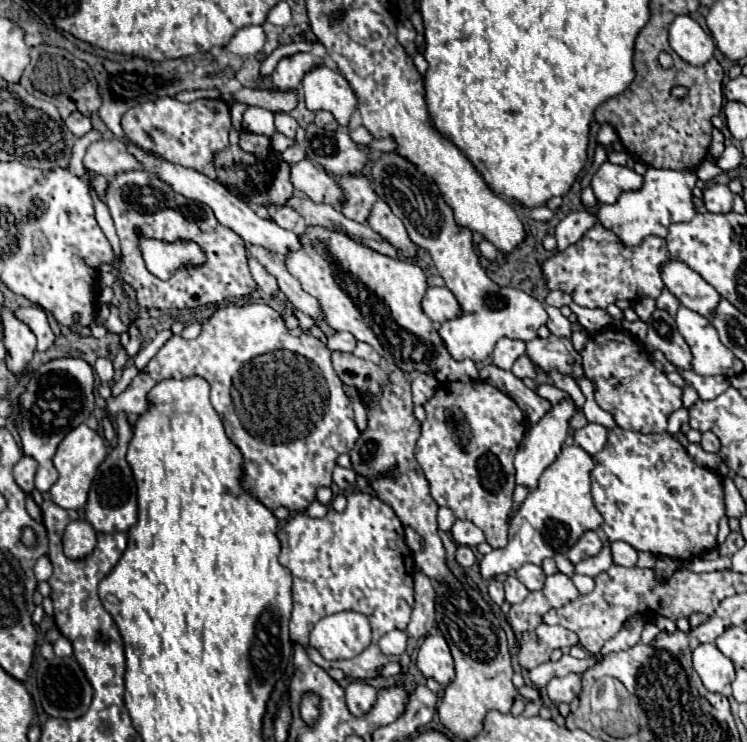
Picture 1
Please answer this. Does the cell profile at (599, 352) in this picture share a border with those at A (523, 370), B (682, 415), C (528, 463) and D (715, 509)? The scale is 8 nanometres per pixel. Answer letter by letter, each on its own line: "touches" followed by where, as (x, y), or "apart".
A: apart
B: touches (670, 414)
C: apart
D: touches (640, 432)

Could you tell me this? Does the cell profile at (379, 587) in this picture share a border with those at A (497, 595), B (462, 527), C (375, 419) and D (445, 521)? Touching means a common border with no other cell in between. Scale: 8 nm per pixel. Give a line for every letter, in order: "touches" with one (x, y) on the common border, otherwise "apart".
A: apart
B: apart
C: touches (388, 506)
D: apart

